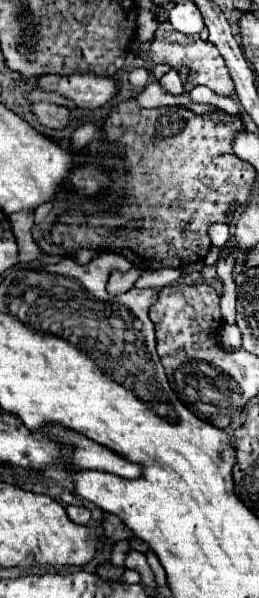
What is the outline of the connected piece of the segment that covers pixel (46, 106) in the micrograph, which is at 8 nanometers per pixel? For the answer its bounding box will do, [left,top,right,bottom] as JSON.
[33,101,69,129]

